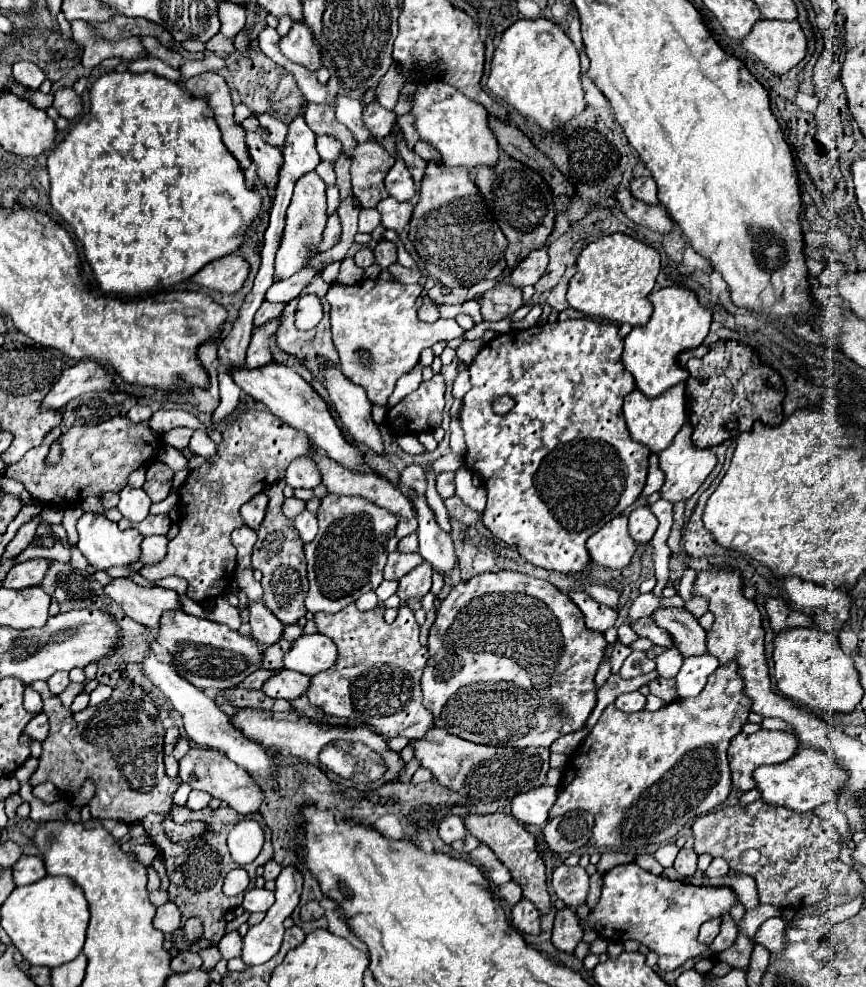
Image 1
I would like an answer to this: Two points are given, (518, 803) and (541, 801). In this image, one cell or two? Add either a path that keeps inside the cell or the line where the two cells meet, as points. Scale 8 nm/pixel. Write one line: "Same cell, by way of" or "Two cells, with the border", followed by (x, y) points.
Same cell, by way of (529, 801)

